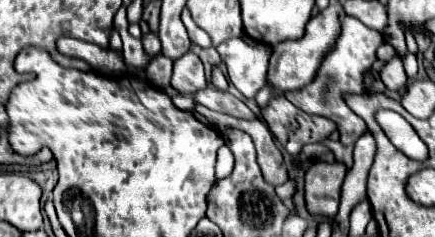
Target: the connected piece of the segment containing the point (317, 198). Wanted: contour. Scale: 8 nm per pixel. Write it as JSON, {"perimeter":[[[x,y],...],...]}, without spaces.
{"perimeter":[[[315,161],[305,173],[305,205],[307,211],[321,219],[333,219],[339,209],[341,185],[347,167],[341,161]]]}

